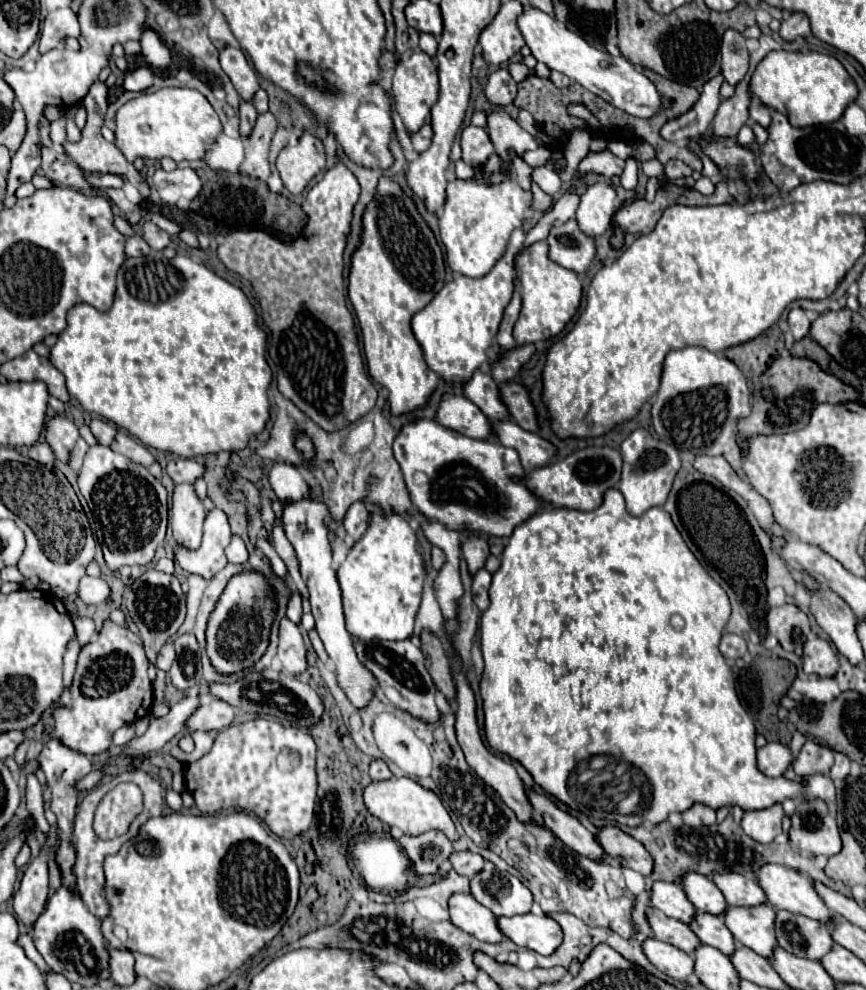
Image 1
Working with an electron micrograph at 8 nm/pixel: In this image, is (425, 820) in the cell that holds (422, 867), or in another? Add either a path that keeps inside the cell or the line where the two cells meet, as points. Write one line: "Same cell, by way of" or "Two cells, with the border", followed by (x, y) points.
Two cells, with the border (404, 835), (419, 836), (430, 830), (439, 830), (454, 844)

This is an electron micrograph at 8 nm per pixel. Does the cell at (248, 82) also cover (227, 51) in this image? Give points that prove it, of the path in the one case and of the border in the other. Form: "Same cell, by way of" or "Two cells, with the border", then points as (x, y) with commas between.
Same cell, by way of (249, 82), (247, 70), (240, 57)

